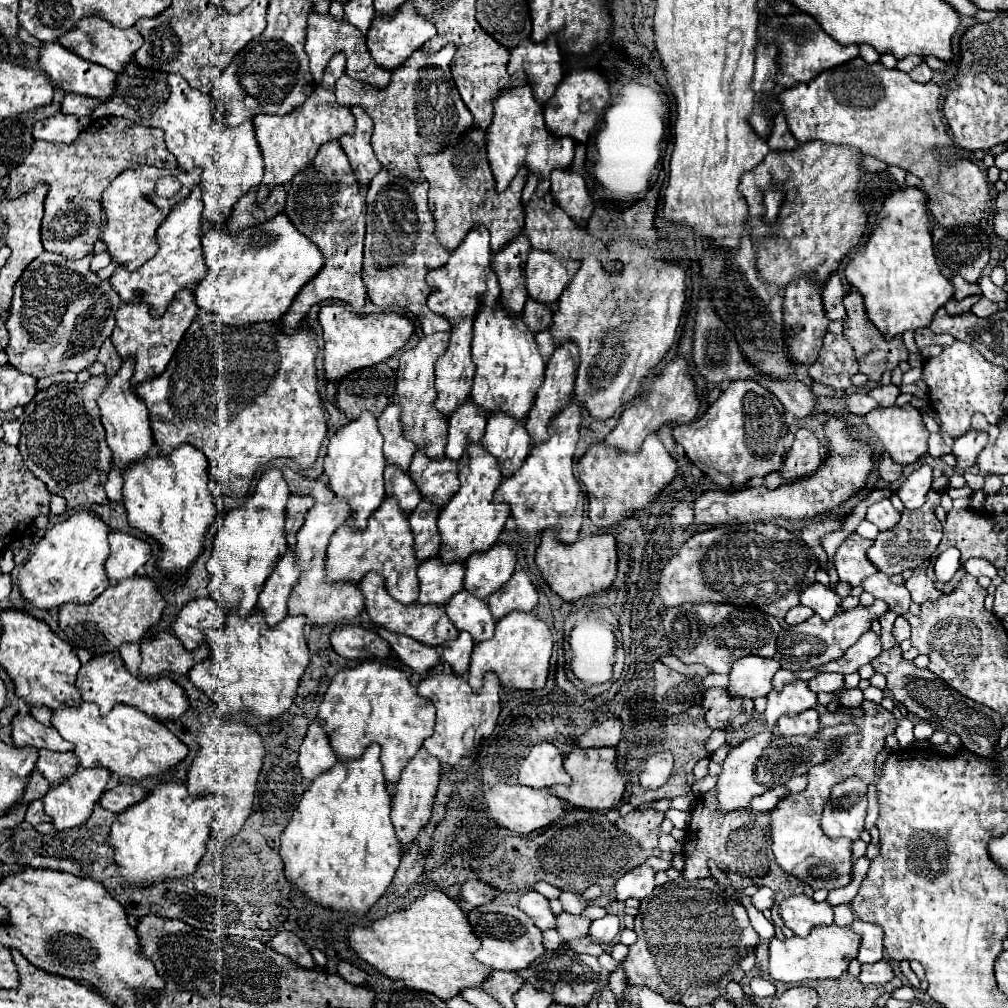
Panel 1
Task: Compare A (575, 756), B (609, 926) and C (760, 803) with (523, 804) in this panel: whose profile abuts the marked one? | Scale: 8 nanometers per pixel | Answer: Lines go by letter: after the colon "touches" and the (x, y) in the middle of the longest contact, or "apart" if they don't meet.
A: touches (561, 797)
B: apart
C: apart

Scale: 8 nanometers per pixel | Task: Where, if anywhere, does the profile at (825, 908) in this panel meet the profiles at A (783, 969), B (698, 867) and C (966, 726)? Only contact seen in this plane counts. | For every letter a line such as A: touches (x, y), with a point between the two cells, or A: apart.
A: touches (812, 928)
B: touches (779, 905)
C: apart

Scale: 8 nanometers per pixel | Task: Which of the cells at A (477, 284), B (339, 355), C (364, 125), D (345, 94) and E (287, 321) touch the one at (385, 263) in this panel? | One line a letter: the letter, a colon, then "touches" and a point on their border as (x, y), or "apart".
A: touches (429, 294)
B: touches (390, 310)
C: touches (372, 179)
D: touches (399, 178)
E: touches (363, 246)

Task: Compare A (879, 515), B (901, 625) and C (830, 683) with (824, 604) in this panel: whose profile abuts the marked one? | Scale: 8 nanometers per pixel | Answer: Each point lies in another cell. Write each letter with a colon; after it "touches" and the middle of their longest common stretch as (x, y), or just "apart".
A: apart
B: apart
C: apart

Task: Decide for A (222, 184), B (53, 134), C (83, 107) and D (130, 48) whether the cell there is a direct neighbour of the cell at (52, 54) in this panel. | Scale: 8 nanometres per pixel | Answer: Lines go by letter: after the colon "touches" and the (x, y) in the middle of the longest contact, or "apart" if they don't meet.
A: touches (113, 91)
B: apart
C: touches (85, 95)
D: touches (86, 59)

